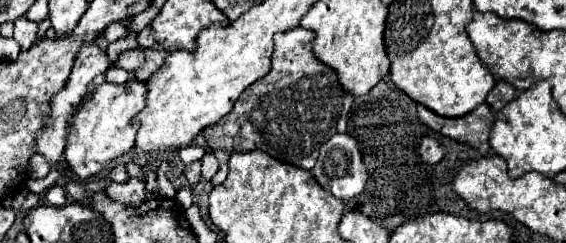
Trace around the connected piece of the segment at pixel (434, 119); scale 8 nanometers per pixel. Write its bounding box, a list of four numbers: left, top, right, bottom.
[418,104,494,154]

